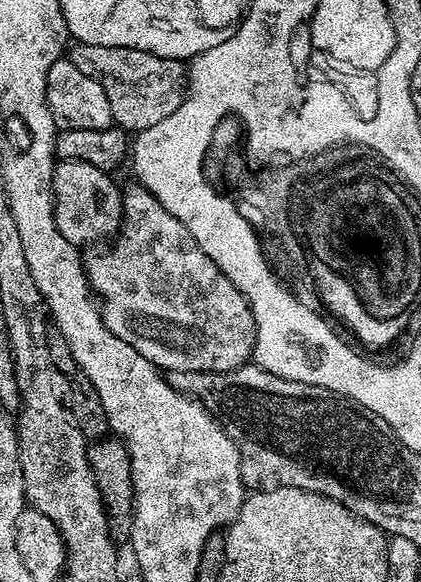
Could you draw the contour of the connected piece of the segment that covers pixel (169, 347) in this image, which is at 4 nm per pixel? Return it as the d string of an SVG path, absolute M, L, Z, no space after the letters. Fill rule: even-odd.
M132 184L123 190L123 222L108 250L85 262L87 279L103 311L103 322L120 340L125 340L145 360L160 370L224 374L239 370L252 361L255 353L255 317L240 290L225 277L221 268L205 256L193 240L187 222L173 216L145 187Z

